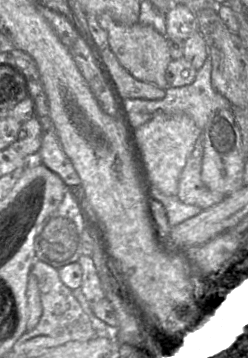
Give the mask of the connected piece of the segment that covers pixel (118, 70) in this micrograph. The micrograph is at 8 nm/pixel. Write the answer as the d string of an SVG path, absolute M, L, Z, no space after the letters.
M110 47L99 51L124 99L160 100L165 97L166 90L135 78Z

